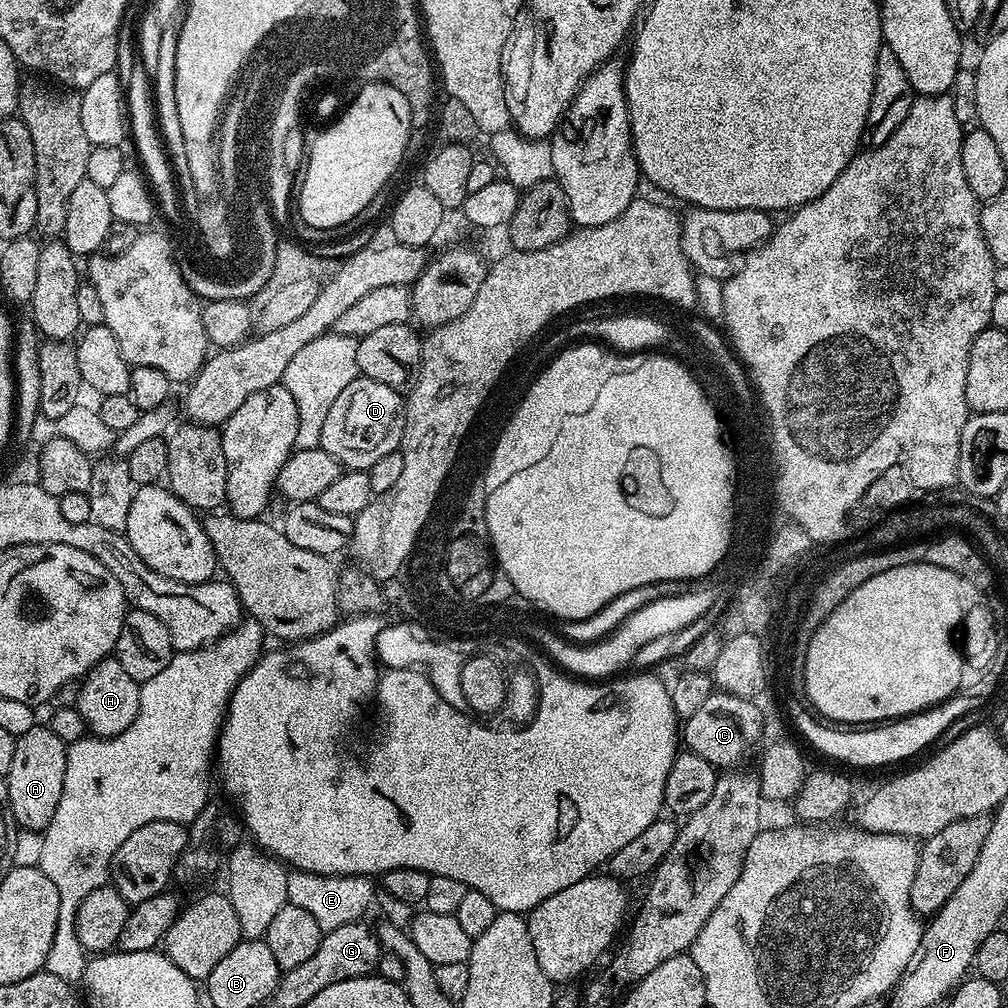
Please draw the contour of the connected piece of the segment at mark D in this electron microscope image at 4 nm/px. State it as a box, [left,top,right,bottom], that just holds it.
[320,375,406,470]

